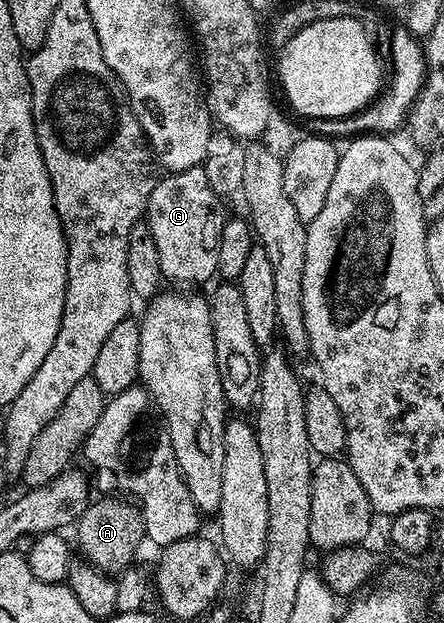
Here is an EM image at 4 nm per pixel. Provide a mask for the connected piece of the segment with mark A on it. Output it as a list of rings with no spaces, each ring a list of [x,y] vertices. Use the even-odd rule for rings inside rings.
[[[101,495],[101,498],[90,500],[85,506],[83,515],[75,522],[75,530],[77,529],[77,541],[75,537],[75,545],[81,548],[81,553],[86,562],[94,565],[106,575],[120,575],[130,566],[134,564],[133,556],[137,553],[141,541],[145,537],[145,520],[141,518],[140,508],[132,500],[126,499],[124,496],[109,497],[113,495]]]

